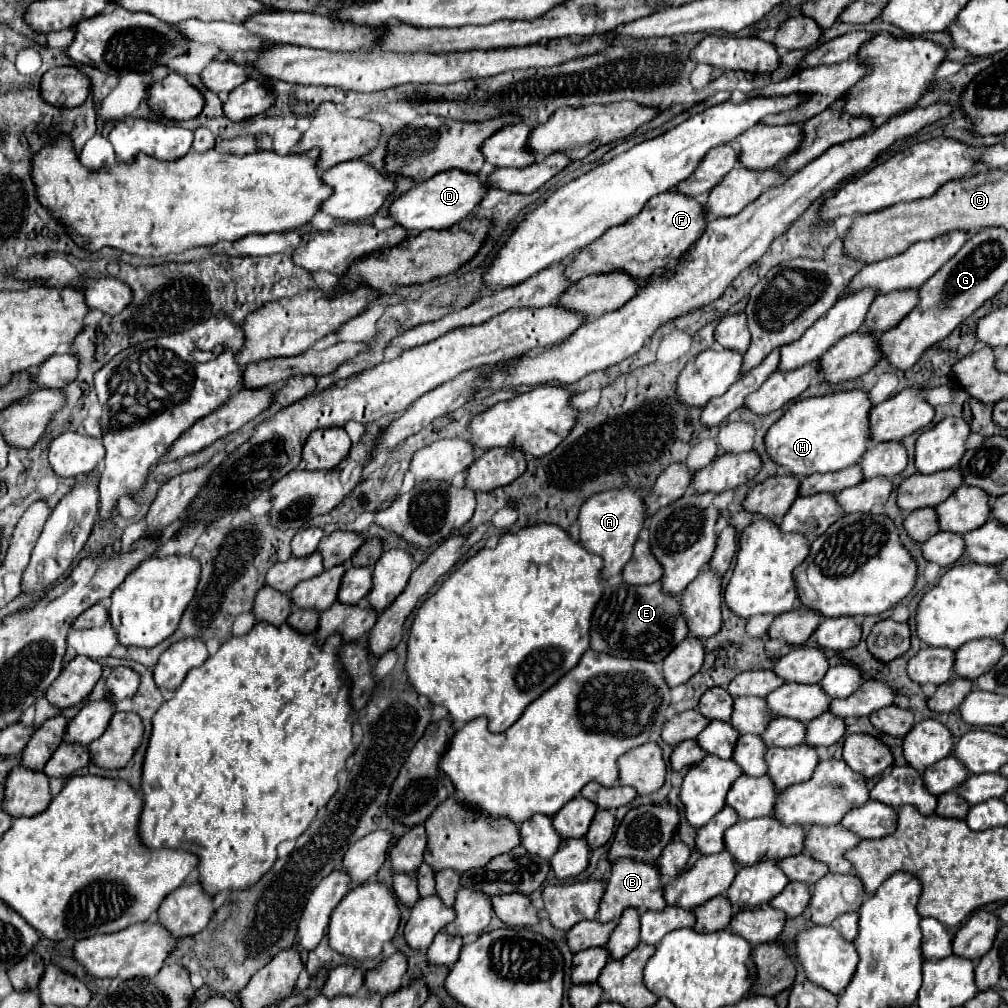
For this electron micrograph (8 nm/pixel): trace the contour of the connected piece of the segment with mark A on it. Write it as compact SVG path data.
M608 490L588 498L578 512L580 524L580 544L590 552L604 560L600 576L610 580L618 576L624 564L632 556L632 546L638 538L638 532L644 528L644 504L640 490Z

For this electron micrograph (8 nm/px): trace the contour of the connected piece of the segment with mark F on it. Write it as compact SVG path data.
M670 190L656 198L650 198L636 218L630 218L620 226L612 226L612 230L606 230L606 234L602 234L602 238L580 250L580 254L574 256L574 262L568 266L568 278L578 282L588 274L608 272L616 268L630 272L634 278L648 278L650 274L660 270L660 266L674 264L676 258L680 258L688 250L688 246L696 244L696 240L706 230L706 218L708 216L702 202L682 192Z

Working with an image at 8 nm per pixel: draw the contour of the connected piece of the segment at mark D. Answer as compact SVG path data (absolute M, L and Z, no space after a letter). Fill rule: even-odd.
M446 170L430 180L418 184L416 188L408 190L406 194L398 196L390 206L390 216L396 220L396 224L404 226L408 232L422 232L422 230L444 230L466 216L472 214L472 210L484 200L488 194L490 184L482 180L478 174L466 172L466 170Z

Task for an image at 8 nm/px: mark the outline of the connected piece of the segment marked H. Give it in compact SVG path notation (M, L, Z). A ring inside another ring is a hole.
M862 390L836 392L828 396L816 396L794 402L784 416L772 424L764 436L768 456L796 478L806 478L814 472L836 472L858 464L862 458L870 432L868 410L872 402ZM806 468L806 470L804 470Z

